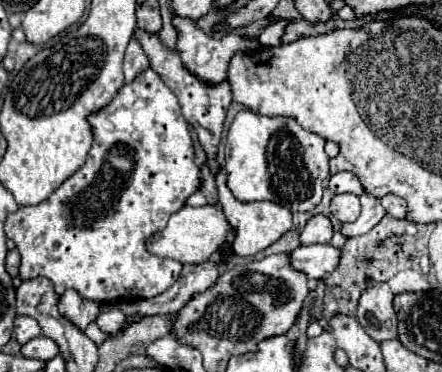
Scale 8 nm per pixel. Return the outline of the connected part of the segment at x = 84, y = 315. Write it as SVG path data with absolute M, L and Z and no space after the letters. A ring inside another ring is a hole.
M73 289L63 293L63 297L59 299L59 313L81 331L85 331L85 327L97 319L99 311L101 305L81 299Z

